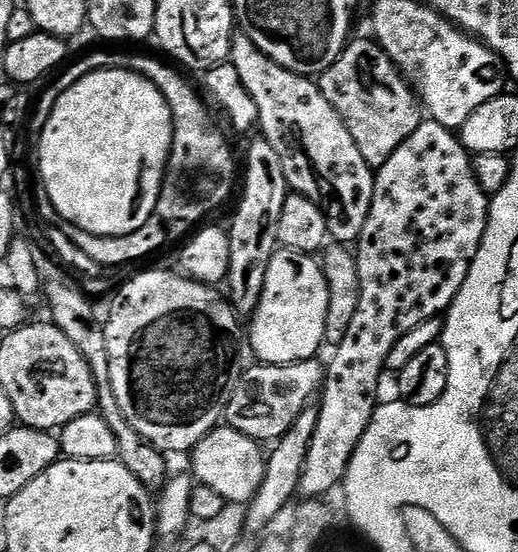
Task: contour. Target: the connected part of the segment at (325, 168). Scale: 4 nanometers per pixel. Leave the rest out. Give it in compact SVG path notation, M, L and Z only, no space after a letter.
M234 33L229 62L235 66L244 88L251 94L258 108L260 133L275 148L280 162L283 164L283 176L287 180L290 191L307 196L323 212L327 220L330 239L337 244L356 243L357 237L363 232L363 224L367 224L367 212L371 212L373 199L374 167L363 160L363 152L355 144L351 132L347 132L347 124L331 108L327 96L323 96L320 85L312 77L296 74L271 60L246 34Z

